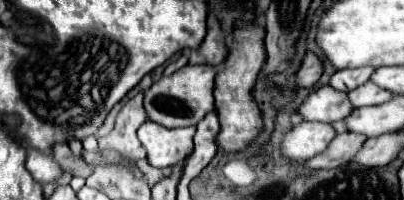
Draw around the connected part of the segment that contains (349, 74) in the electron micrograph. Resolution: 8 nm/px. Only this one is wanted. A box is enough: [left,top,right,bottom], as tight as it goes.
[329,67,377,91]

